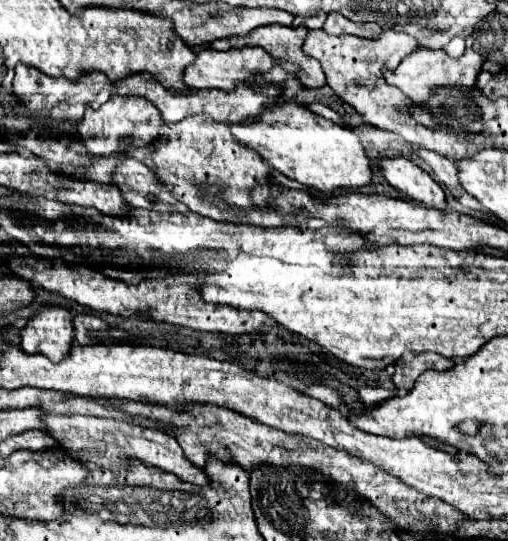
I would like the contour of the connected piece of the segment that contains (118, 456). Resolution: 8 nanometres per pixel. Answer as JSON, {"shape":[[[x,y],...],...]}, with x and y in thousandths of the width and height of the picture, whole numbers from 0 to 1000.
{"shape":[[[85,767],[85,782],[89,782],[89,797],[100,808],[108,808],[120,826],[136,830],[148,841],[159,841],[163,834],[163,848],[167,856],[179,852],[179,863],[250,871],[258,863],[258,852],[278,852],[293,863],[317,867],[325,874],[341,874],[352,889],[364,889],[364,893],[380,893],[380,896],[415,893],[407,874],[364,845],[348,811],[329,804],[325,797],[285,793],[285,789],[266,789],[222,774],[195,774],[195,771],[167,771],[167,767]]]}

